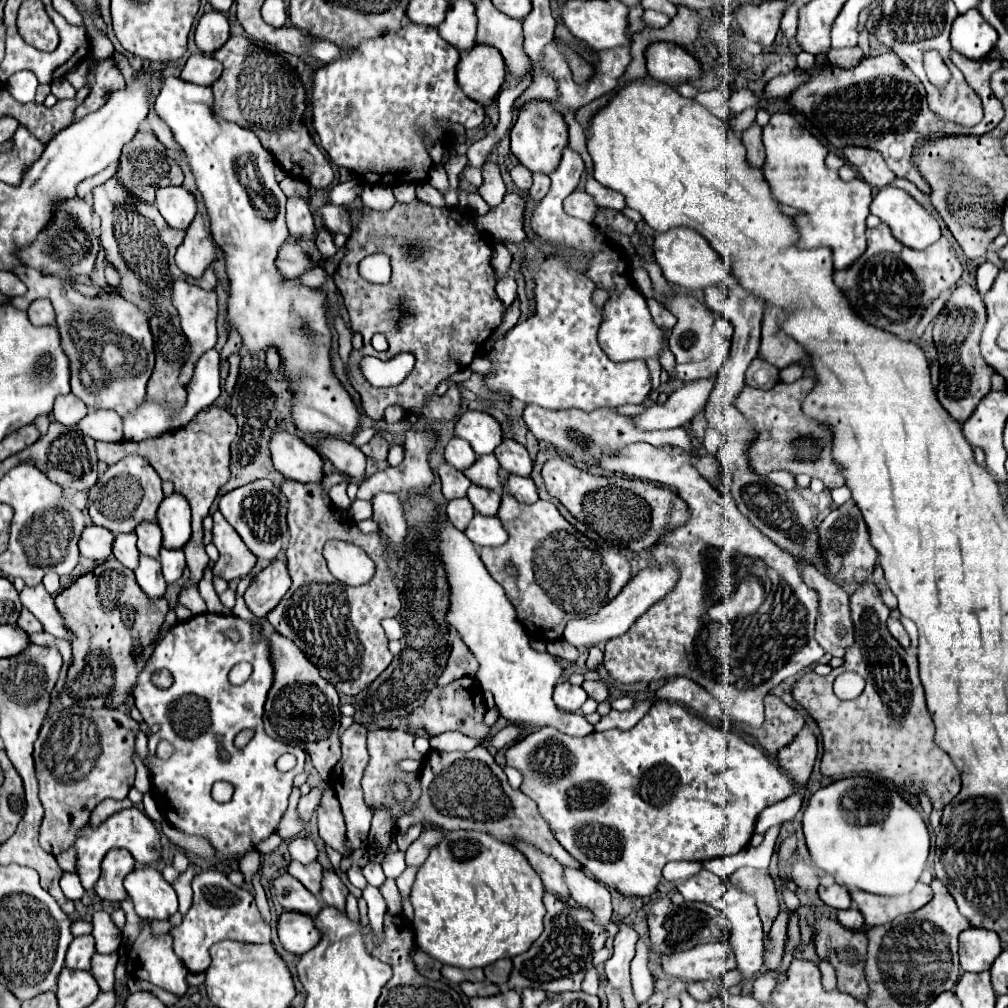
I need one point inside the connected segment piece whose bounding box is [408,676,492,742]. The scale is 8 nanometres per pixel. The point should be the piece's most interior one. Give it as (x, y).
(450, 708)

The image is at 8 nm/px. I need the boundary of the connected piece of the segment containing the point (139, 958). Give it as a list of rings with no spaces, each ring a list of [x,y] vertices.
[[[150,924],[144,926],[136,944],[132,946],[126,966],[130,976],[148,980],[172,994],[184,996],[188,990],[188,970],[172,950],[172,936],[164,934],[154,938]]]

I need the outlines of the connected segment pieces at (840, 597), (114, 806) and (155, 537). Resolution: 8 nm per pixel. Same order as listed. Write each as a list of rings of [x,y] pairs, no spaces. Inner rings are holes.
[[[796,560],[796,562],[804,576],[804,582],[812,586],[820,596],[820,612],[816,618],[816,642],[828,654],[844,656],[848,646],[852,646],[852,640],[854,640],[854,624],[850,618],[850,594],[844,588],[840,588],[840,584],[830,580],[824,572],[820,572],[818,568],[812,568],[812,564],[804,564],[804,560]]]
[[[124,798],[124,800],[104,800],[104,802],[92,812],[90,822],[96,826],[98,822],[104,822],[110,814],[114,814],[114,812],[118,812],[118,810],[122,810],[122,808],[128,808],[128,806],[132,806],[130,798]]]
[[[140,522],[136,526],[136,534],[138,534],[138,550],[144,556],[150,558],[160,558],[160,548],[162,548],[162,530],[160,526],[154,522]]]

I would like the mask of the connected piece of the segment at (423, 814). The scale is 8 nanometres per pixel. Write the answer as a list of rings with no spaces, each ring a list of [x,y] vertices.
[[[476,746],[468,752],[438,752],[430,750],[422,760],[422,796],[412,814],[402,816],[398,820],[398,832],[404,834],[408,826],[422,820],[424,824],[432,824],[436,828],[450,830],[478,830],[494,836],[496,840],[512,844],[514,840],[526,840],[540,852],[554,856],[566,868],[582,870],[580,862],[576,862],[552,836],[548,824],[538,814],[536,804],[522,794],[520,790],[512,790],[506,780],[502,768],[494,762],[492,754],[486,746]]]

